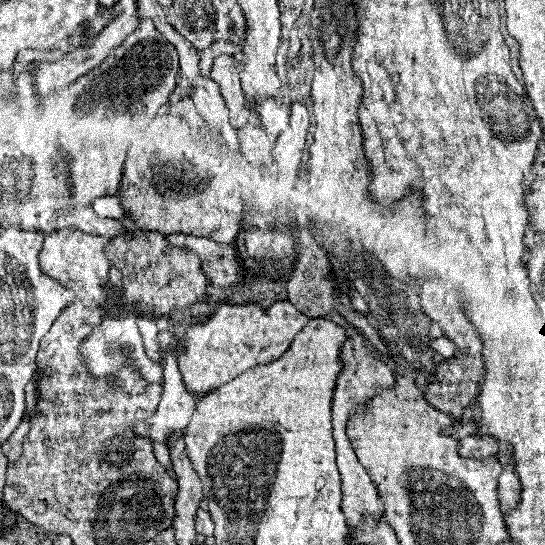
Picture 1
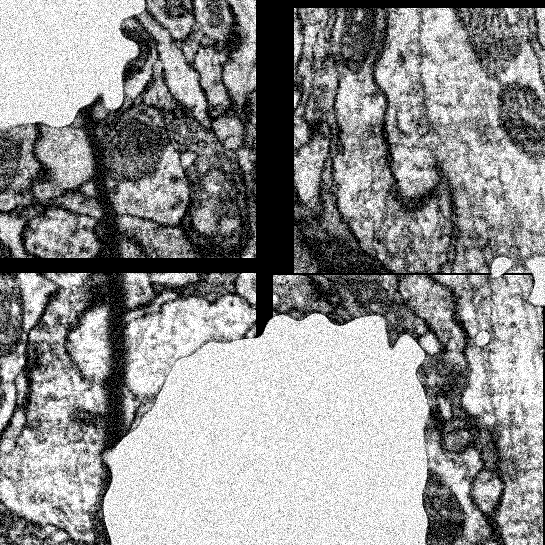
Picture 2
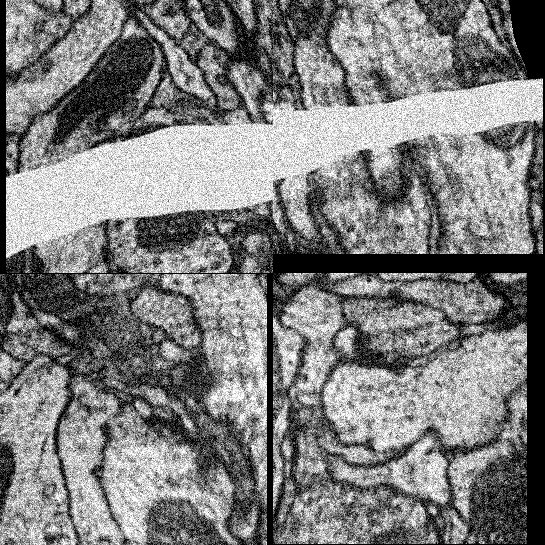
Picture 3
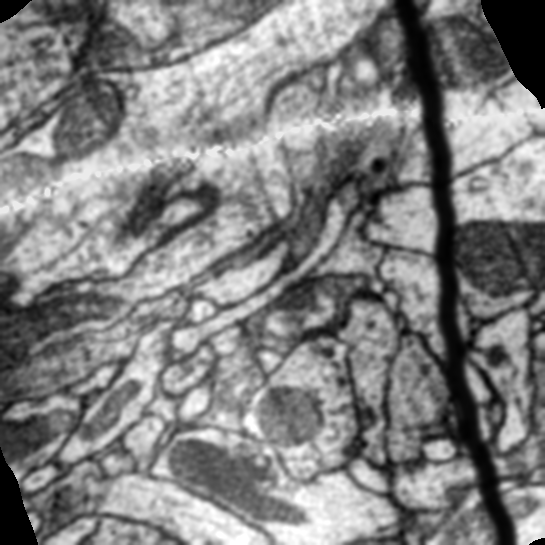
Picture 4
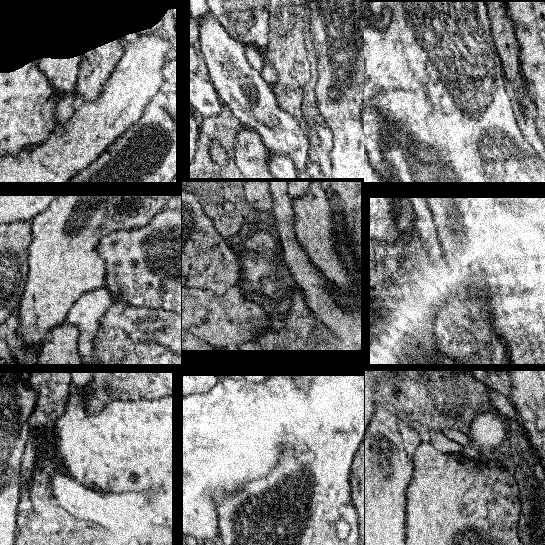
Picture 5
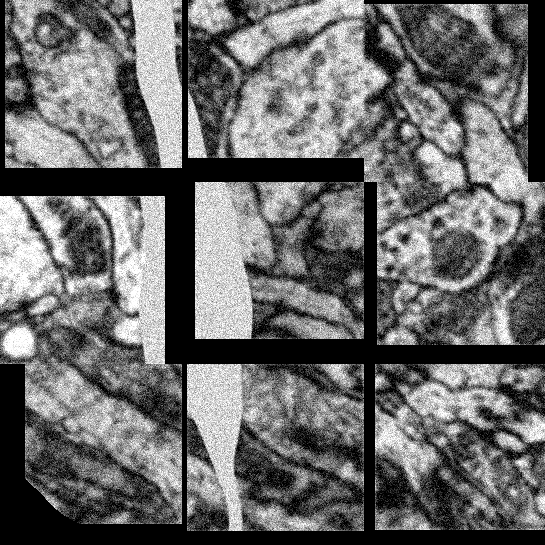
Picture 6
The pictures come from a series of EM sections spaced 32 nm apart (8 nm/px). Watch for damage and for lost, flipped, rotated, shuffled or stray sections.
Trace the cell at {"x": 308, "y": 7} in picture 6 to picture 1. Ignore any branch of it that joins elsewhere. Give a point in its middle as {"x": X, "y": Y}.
{"x": 176, "y": 410}

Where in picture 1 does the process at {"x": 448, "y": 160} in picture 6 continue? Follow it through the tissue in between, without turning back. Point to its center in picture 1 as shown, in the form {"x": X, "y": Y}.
{"x": 109, "y": 208}

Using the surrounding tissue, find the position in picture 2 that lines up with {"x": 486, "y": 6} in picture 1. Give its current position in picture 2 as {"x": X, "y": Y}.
{"x": 513, "y": 18}

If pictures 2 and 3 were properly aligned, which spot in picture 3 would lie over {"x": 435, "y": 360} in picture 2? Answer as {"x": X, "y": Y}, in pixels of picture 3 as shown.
{"x": 171, "y": 367}

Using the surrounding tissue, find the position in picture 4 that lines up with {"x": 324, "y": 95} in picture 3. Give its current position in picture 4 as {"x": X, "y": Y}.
{"x": 179, "y": 262}

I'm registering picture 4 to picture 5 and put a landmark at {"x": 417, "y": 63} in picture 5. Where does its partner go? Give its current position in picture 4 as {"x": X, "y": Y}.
{"x": 40, "y": 233}

